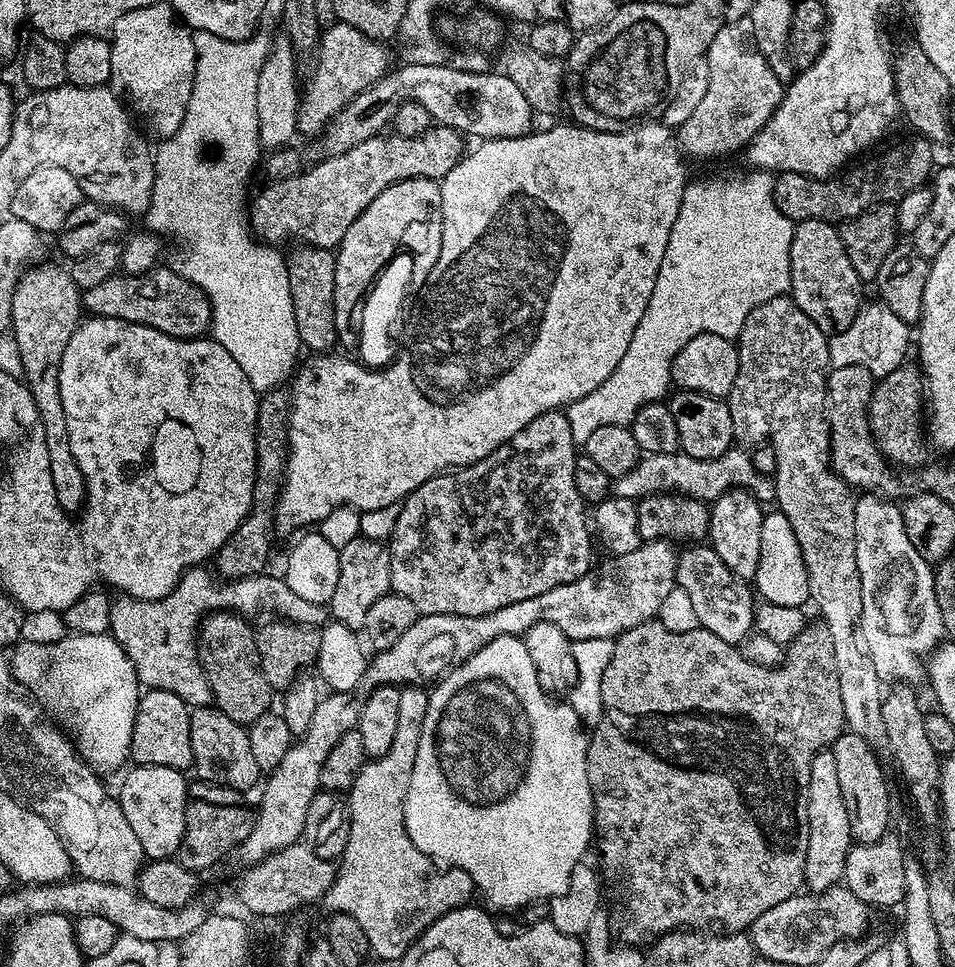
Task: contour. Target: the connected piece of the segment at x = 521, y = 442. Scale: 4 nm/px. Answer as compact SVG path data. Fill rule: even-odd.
M557 410L547 412L538 418L534 418L534 422L530 422L522 430L518 430L518 434L514 434L514 438L510 438L502 446L498 446L486 458L482 458L473 464L466 464L463 468L449 470L440 473L440 475L430 478L426 482L422 482L422 486L418 486L411 494L405 496L402 501L401 516L398 518L397 525L394 526L390 543L387 545L388 553L390 553L390 578L392 579L391 591L395 595L402 598L410 598L410 602L414 602L416 609L425 616L430 614L454 614L455 616L485 616L494 610L502 610L502 606L510 606L512 602L526 602L526 598L538 598L538 594L546 594L546 590L554 590L554 586L562 586L566 582L574 582L578 578L582 578L593 567L592 564L592 536L588 533L590 530L590 516L584 513L586 502L578 494L578 486L575 485L576 457L578 455L578 445L574 442L574 434L570 430L570 422L567 415L563 411Z

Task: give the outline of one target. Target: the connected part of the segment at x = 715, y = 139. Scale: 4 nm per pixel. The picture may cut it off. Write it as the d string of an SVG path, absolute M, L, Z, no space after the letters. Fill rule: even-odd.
M725 22L718 30L718 34L714 34L714 42L710 42L706 53L710 86L706 89L702 103L694 109L694 114L690 114L690 118L686 118L686 122L678 129L678 143L689 157L697 156L700 160L712 160L715 156L728 156L731 152L743 153L766 126L766 122L770 122L770 118L782 102L785 85L774 74L774 70L770 70L762 53L749 43L749 36L749 29L745 25L743 28L740 24Z

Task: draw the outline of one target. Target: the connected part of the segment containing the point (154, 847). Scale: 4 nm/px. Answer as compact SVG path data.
M142 764L129 767L123 776L124 785L118 791L122 814L126 814L126 822L130 822L138 842L142 842L145 857L149 861L175 857L186 830L186 810L190 803L185 773L170 766Z

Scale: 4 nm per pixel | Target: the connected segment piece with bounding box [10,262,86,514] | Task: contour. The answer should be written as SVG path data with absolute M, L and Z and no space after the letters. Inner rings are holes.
M37 263L20 277L12 299L10 332L20 350L22 372L42 418L42 430L46 434L46 448L50 450L50 468L58 500L65 512L76 514L85 507L86 487L82 470L78 470L78 462L70 450L58 370L66 342L70 342L70 334L74 334L82 319L82 289L76 285L67 267L59 268L56 264L44 263Z

